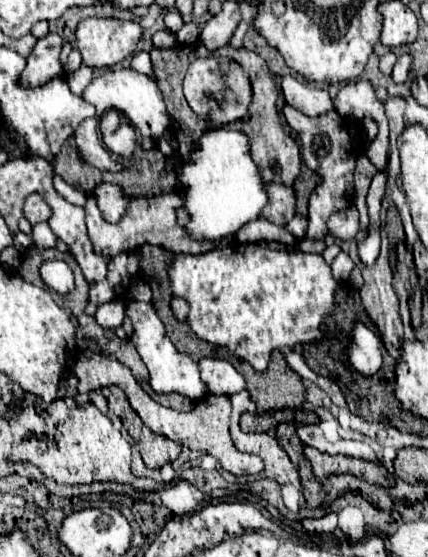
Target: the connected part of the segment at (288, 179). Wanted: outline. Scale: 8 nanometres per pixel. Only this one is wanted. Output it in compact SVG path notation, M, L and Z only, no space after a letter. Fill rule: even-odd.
M223 46L217 50L217 54L223 54L231 60L235 60L247 74L251 80L251 90L253 90L253 100L249 104L249 114L245 122L239 122L239 130L243 130L249 138L251 138L251 150L255 154L255 162L259 162L259 168L263 170L263 180L265 182L279 182L285 186L293 186L297 174L299 174L299 166L301 166L301 152L299 146L293 142L293 138L289 134L285 134L283 124L279 120L277 108L275 108L275 100L277 100L277 88L275 88L275 80L267 68L267 62L251 52L251 50L235 50L231 46Z

